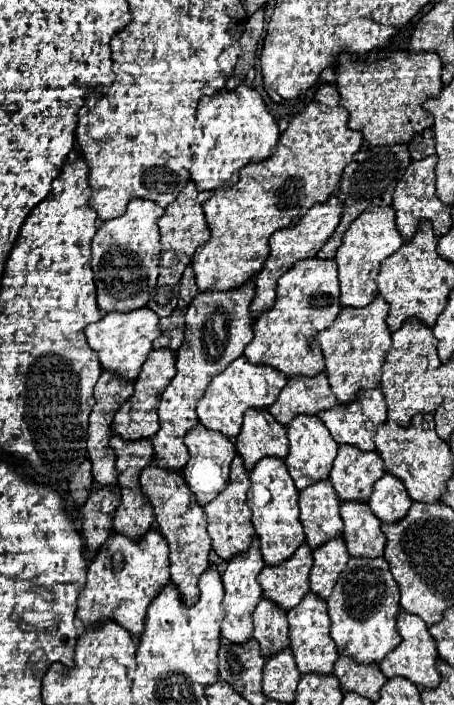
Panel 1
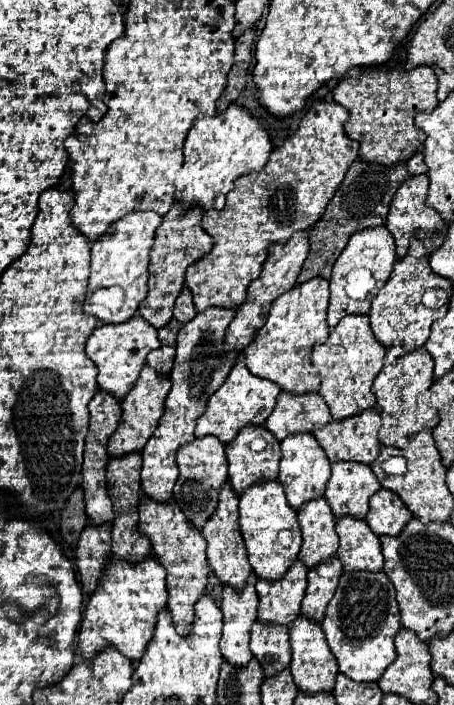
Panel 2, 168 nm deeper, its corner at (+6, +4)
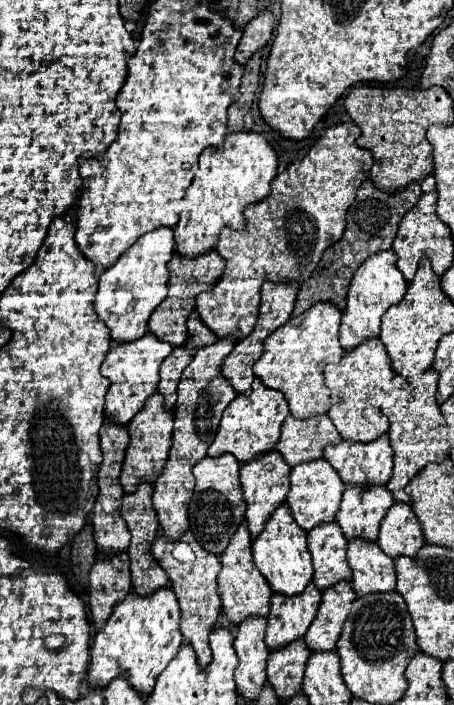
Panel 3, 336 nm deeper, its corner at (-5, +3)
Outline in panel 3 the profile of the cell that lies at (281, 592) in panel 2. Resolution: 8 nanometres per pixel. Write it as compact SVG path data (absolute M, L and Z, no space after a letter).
M309 582L307 588L295 596L273 592L269 624L265 634L267 646L279 648L285 646L287 642L293 642L295 638L301 638L307 632L311 618L315 618L319 598L321 592L313 582Z

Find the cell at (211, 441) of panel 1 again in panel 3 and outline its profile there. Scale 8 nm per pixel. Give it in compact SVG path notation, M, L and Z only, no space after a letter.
M221 454L215 458L205 456L193 466L193 476L197 480L195 494L189 504L189 530L197 536L197 542L211 552L221 554L245 516L245 500L239 482L239 462L231 454Z

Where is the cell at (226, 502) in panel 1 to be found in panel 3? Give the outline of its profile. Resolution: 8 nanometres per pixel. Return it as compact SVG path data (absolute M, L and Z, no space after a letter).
M243 520L233 534L229 546L221 554L221 572L217 576L219 580L219 596L223 602L223 610L227 618L235 624L245 620L247 616L267 616L269 614L269 598L271 598L271 586L263 578L263 574L257 570L251 558L251 534L247 528L247 522Z

